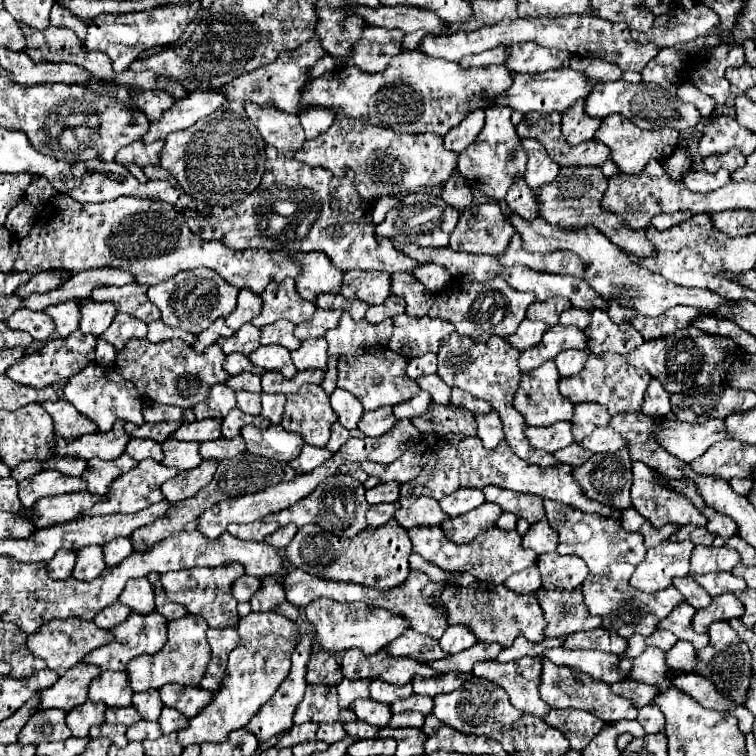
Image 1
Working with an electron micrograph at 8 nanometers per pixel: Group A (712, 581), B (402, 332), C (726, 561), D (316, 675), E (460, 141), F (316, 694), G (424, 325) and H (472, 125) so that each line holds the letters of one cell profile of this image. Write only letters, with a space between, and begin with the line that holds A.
A
B G
C
D
E H
F

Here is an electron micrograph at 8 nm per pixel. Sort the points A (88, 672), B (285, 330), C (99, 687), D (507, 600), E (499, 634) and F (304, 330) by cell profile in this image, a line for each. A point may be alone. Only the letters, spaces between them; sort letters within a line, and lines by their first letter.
A
B
C
D E
F

